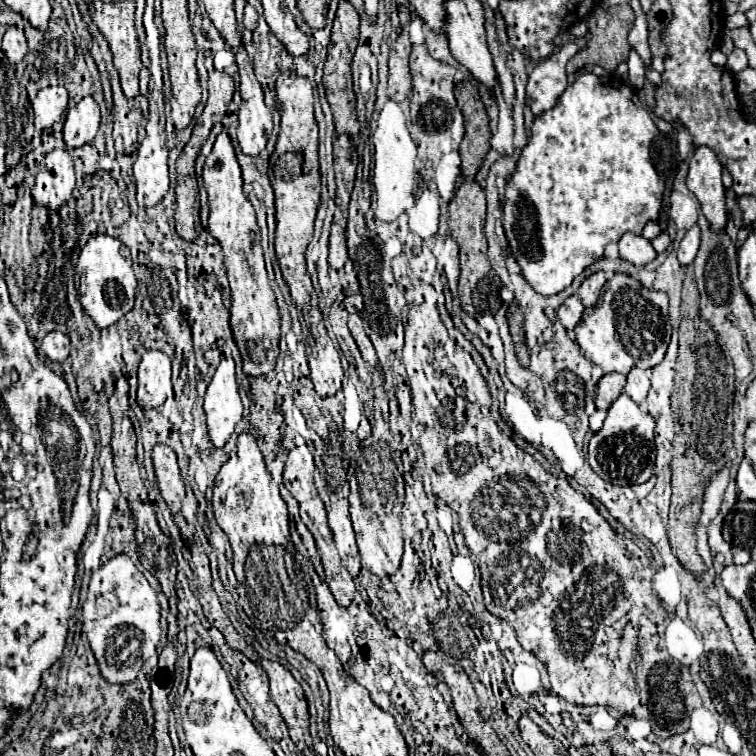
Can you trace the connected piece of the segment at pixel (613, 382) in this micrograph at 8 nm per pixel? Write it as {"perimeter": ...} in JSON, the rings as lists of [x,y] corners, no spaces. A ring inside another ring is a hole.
{"perimeter":[[[612,372],[612,374],[604,374],[598,382],[598,390],[596,390],[596,408],[598,410],[608,410],[610,404],[622,394],[624,390],[624,382],[626,376]]]}

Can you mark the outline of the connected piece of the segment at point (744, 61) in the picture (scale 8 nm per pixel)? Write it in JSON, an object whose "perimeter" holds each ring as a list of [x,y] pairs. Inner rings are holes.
{"perimeter":[[[734,48],[732,50],[732,54],[728,56],[728,62],[726,62],[726,68],[728,70],[732,70],[734,74],[736,72],[740,72],[740,70],[744,70],[744,68],[748,67],[748,57],[744,54],[744,50],[740,50],[740,48]]]}

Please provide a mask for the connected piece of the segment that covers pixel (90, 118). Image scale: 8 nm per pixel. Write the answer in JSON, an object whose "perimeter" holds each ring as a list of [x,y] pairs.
{"perimeter":[[[92,96],[82,98],[74,108],[66,114],[64,124],[64,142],[68,148],[84,146],[86,142],[94,140],[100,124],[100,108]]]}

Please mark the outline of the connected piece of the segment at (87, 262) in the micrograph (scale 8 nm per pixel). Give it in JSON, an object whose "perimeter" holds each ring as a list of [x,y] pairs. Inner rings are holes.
{"perimeter":[[[96,234],[88,240],[88,244],[82,248],[78,264],[76,264],[76,286],[80,278],[80,302],[86,314],[96,322],[98,328],[108,328],[110,324],[116,324],[126,312],[134,306],[134,294],[136,294],[136,276],[132,270],[130,250],[112,236]]]}

